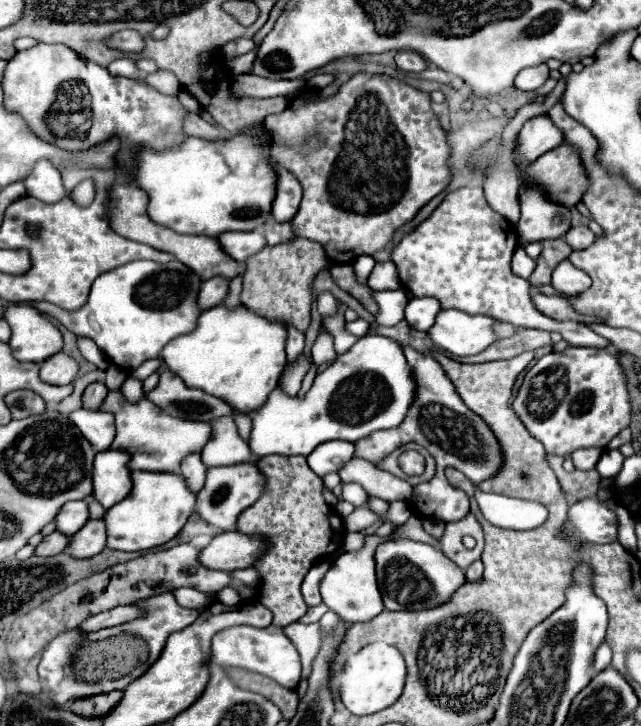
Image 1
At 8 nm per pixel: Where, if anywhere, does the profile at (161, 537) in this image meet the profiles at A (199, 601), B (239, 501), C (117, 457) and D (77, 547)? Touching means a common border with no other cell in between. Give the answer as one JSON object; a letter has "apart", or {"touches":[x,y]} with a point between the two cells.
{"A":"apart","B":{"touches":[196,501]},"C":{"touches":[128,495]},"D":{"touches":[106,531]}}

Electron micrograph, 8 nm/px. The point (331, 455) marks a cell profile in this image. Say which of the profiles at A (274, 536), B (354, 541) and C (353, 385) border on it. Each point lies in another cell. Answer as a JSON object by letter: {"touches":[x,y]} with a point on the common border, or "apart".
{"A":{"touches":[311,469]},"B":"apart","C":{"touches":[330,440]}}

